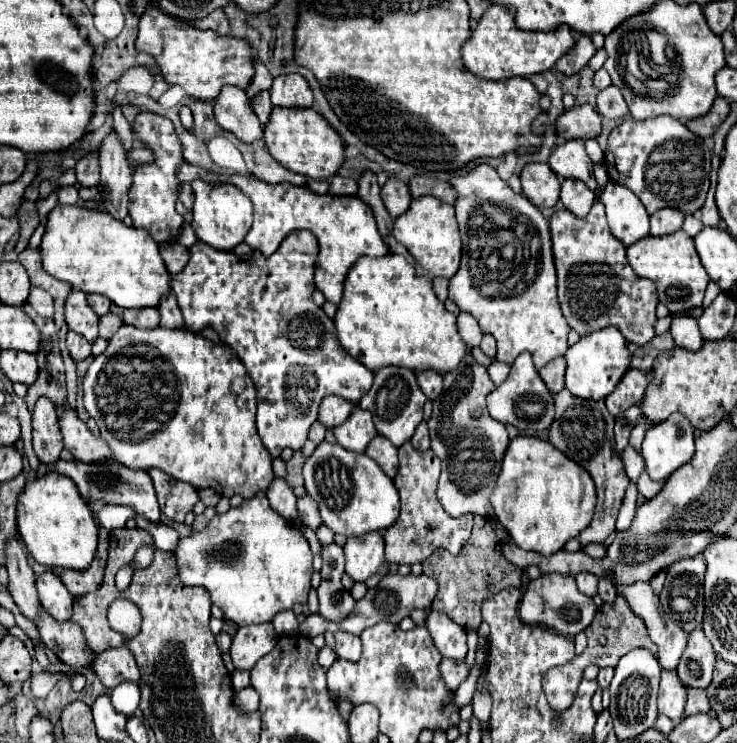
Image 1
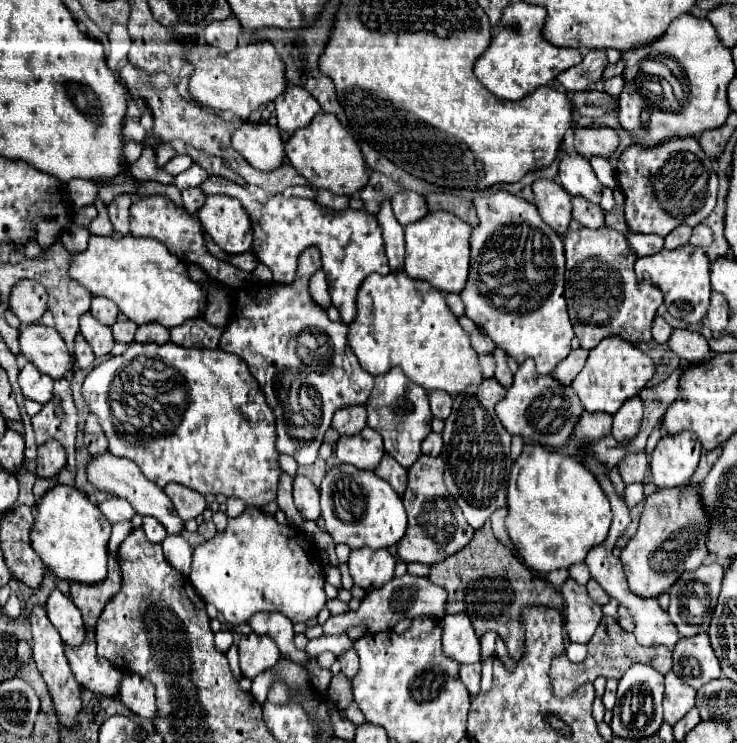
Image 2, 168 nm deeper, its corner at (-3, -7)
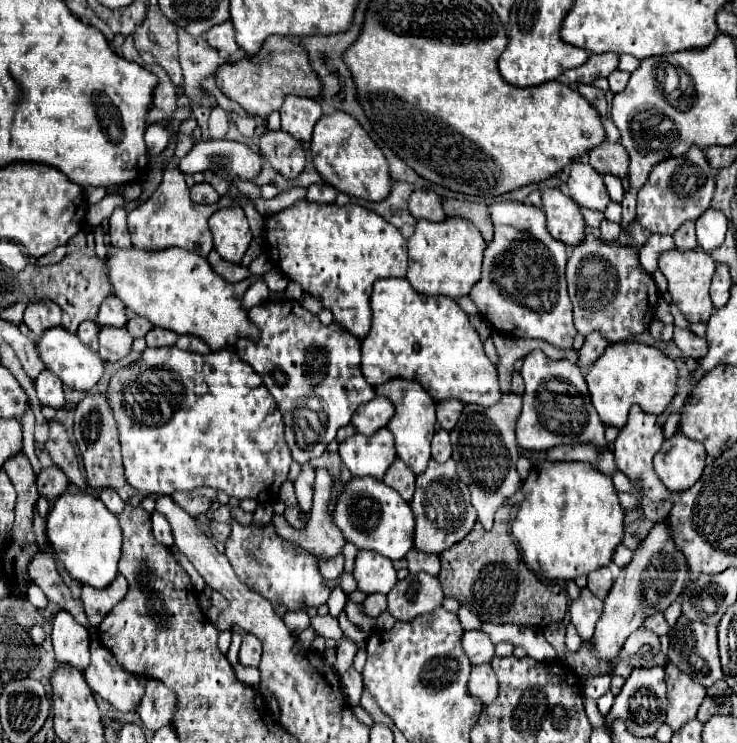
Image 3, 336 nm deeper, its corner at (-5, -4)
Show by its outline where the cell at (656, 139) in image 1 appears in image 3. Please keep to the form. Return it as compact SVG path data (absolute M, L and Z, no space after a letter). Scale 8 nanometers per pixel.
M691 145L691 149L681 157L669 157L659 161L645 185L637 195L637 217L635 221L651 233L675 233L675 229L685 221L697 221L711 205L715 191L713 167L709 165L703 149Z

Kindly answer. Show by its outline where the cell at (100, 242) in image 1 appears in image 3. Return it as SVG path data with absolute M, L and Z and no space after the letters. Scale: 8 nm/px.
M107 245L107 279L111 283L113 295L119 297L125 307L135 315L145 317L155 327L171 329L175 333L195 333L203 337L213 351L229 347L237 337L257 337L257 329L249 325L247 313L241 309L241 297L245 289L257 280L264 280L272 292L282 293L289 279L281 272L271 270L263 275L251 275L241 283L225 283L203 257L187 253L185 249L121 249Z

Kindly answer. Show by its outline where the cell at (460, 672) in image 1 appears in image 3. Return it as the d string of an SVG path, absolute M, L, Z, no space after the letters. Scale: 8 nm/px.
M489 663L471 667L471 675L469 675L469 693L471 695L475 695L477 699L481 699L487 705L487 703L495 701L497 689L499 689L499 683L497 683L497 677Z

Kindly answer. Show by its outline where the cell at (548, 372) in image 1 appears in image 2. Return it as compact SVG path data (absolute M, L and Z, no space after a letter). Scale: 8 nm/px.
M577 348L577 350L571 350L571 354L555 368L553 376L557 376L557 380L563 384L563 386L569 386L573 382L573 378L581 372L585 360L587 360L587 350L583 348Z

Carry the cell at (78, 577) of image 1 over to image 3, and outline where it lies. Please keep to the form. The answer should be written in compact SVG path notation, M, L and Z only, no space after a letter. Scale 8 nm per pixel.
M117 575L107 589L95 589L89 585L81 587L81 603L91 629L99 627L101 617L107 615L125 597L125 593L127 593L127 581L121 575Z

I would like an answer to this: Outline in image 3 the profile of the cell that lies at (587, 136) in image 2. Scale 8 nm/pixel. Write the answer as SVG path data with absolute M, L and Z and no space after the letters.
M603 141L601 145L593 147L587 155L589 165L599 173L613 173L617 177L625 177L629 173L629 157L621 143Z

